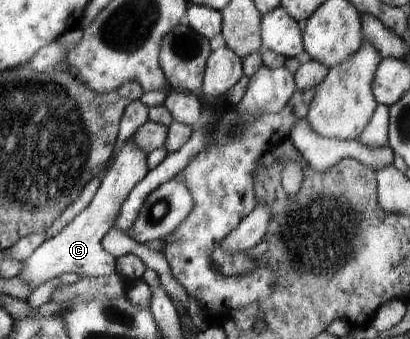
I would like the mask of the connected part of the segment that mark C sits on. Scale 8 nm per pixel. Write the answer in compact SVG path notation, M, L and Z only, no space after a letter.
M130 137L122 151L116 155L108 173L103 173L104 178L102 174L102 181L94 199L58 235L44 241L31 255L22 260L22 271L17 276L22 277L32 291L64 273L76 273L82 278L97 278L106 277L115 271L116 259L102 248L100 240L112 229L116 215L130 191L148 175L150 169L147 155L144 149L138 149L134 145Z

